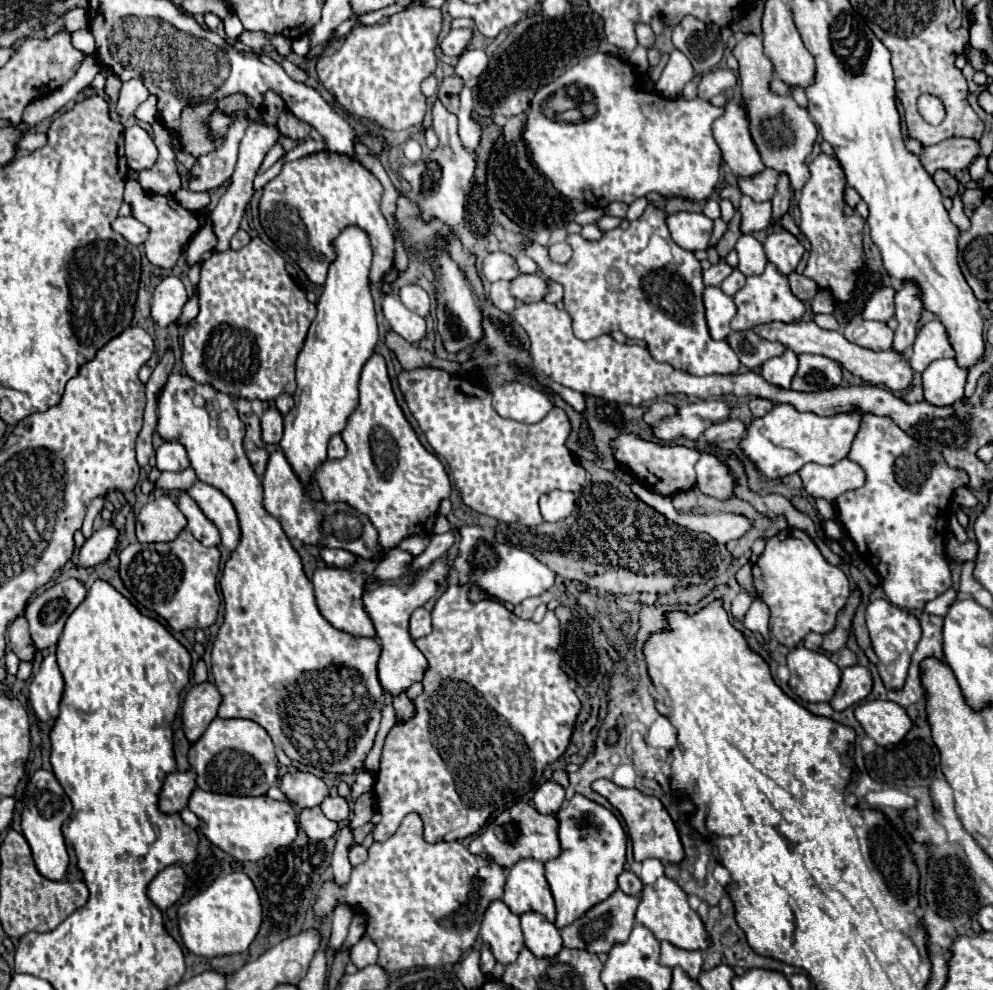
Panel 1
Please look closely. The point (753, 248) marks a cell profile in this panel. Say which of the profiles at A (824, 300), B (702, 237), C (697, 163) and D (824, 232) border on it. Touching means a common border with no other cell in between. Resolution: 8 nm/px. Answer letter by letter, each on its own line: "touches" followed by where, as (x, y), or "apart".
A: apart
B: apart
C: apart
D: apart

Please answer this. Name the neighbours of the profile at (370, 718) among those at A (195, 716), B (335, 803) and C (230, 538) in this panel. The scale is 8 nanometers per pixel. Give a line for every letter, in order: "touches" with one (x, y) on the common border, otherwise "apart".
A: touches (219, 697)
B: apart
C: touches (232, 505)

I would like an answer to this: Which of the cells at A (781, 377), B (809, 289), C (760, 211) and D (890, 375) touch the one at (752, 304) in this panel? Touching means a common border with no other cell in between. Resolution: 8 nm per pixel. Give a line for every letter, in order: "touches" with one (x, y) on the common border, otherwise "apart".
A: apart
B: touches (793, 293)
C: apart
D: touches (779, 322)

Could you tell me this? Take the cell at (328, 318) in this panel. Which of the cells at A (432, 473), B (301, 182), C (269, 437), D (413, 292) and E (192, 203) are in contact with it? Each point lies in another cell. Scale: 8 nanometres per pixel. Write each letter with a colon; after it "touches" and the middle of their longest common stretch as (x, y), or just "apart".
A: touches (357, 392)
B: touches (335, 253)
C: touches (283, 431)
D: apart
E: apart

